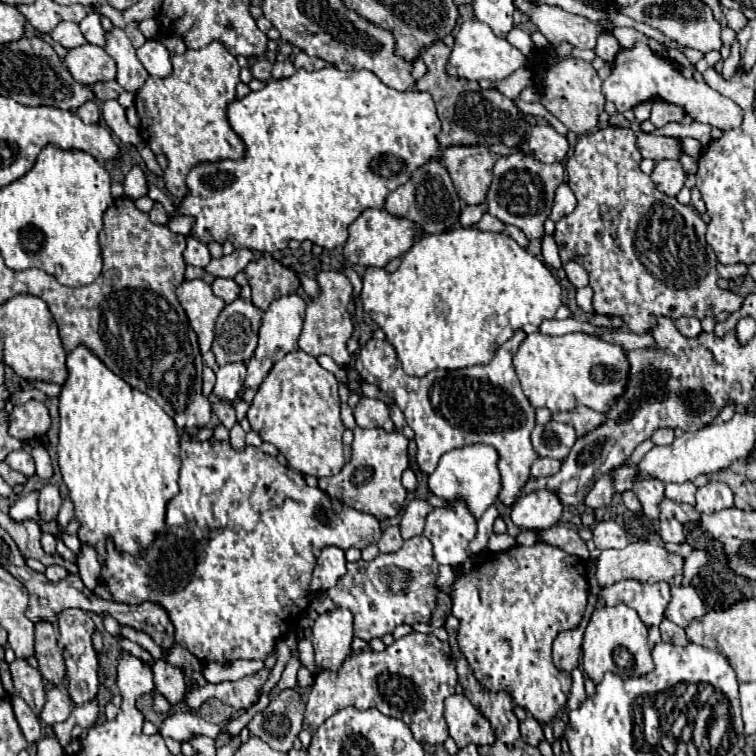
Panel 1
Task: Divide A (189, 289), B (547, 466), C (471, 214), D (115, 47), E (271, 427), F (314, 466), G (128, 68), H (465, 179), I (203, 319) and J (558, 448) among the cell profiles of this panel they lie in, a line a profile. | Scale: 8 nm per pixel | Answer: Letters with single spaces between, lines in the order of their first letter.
A I
B
C
D G
E F
H
J

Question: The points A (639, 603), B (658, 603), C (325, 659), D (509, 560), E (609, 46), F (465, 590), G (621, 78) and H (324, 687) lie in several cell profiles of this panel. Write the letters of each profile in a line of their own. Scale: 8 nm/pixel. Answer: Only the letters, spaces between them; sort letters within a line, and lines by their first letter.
A B
C
D F
E
G
H

